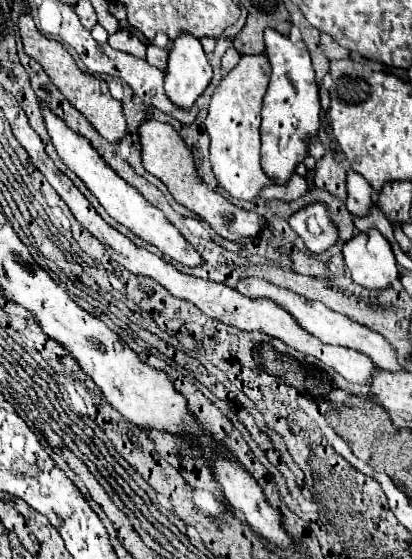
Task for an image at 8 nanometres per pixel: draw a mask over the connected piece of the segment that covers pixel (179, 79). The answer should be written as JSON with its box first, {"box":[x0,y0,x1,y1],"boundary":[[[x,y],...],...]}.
{"box":[164,32,212,110],"boundary":[[[182,32],[182,36],[172,42],[168,54],[164,90],[176,106],[188,110],[210,84],[212,66],[200,40],[188,32]]]}

